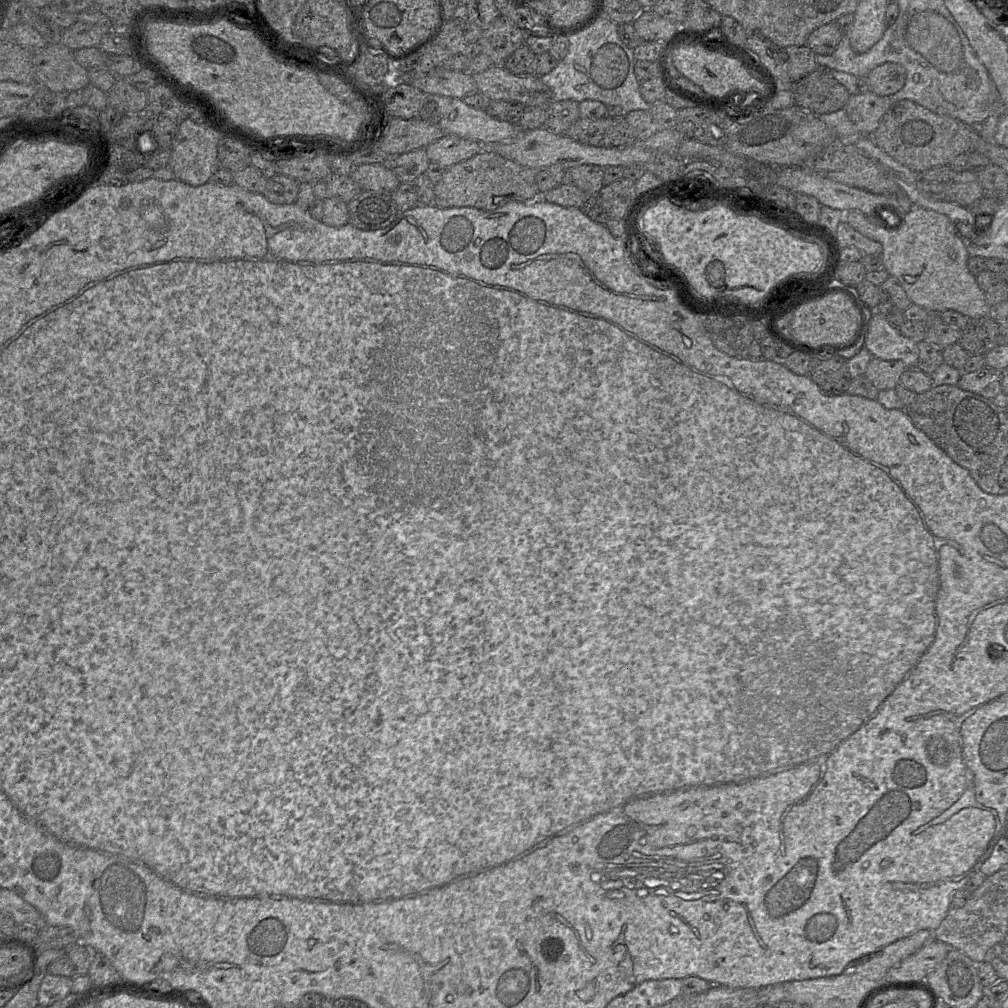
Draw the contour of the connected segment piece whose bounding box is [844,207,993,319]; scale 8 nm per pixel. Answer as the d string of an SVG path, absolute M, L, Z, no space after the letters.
M911 207L897 229L885 229L879 220L880 211L875 212L875 217L867 217L860 211L850 210L845 213L844 221L882 245L883 268L899 281L912 304L929 313L953 310L969 319L992 316L993 307L979 287L976 276L968 269L970 255L960 239L961 233L946 215Z

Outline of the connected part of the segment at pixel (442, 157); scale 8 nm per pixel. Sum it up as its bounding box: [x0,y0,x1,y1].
[425,134,484,167]

